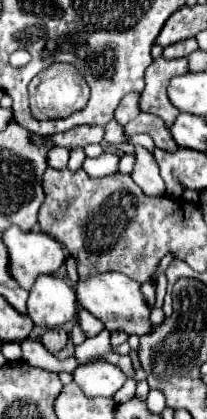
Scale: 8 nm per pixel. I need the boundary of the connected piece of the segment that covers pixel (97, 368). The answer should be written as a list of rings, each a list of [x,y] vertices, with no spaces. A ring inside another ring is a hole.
[[[91,362],[91,364],[79,366],[73,372],[73,380],[87,396],[111,398],[125,384],[127,378],[117,366],[109,362]]]

